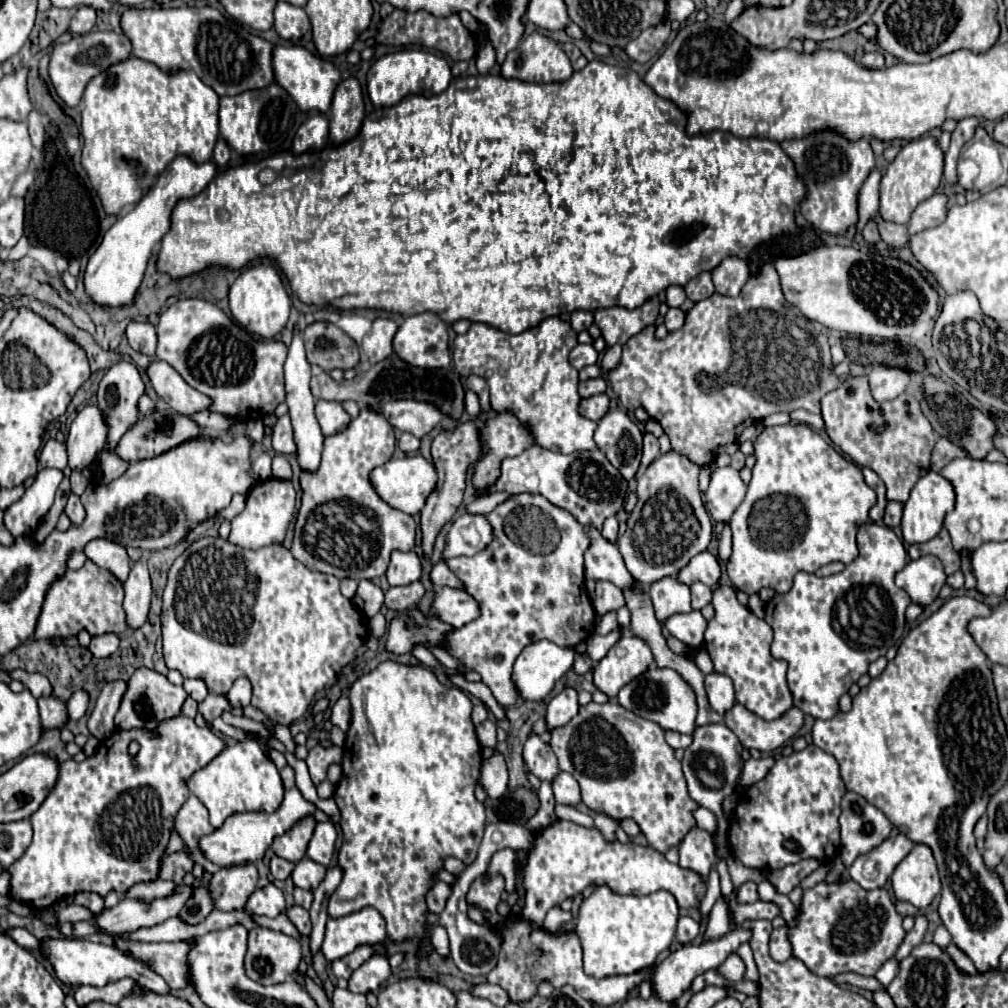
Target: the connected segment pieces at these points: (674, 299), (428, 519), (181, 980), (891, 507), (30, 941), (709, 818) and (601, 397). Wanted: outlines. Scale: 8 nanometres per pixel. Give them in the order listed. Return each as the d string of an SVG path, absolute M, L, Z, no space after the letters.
M679 285L667 287L667 291L665 291L665 301L667 301L669 307L679 307L679 305L685 301L685 291L683 291L683 287L679 287Z
M473 421L461 423L453 431L441 431L433 439L431 457L433 457L433 465L437 469L439 479L437 479L435 491L429 495L429 499L425 503L425 509L421 511L421 525L423 525L423 529L421 529L421 533L423 533L421 547L423 547L423 557L425 559L431 557L437 535L451 521L453 513L461 505L461 501L463 501L463 489L465 489L465 473L467 473L469 465L479 459L479 455L481 455L481 449L479 449L479 427Z
M117 939L115 945L119 949L131 951L139 957L147 967L159 973L171 989L185 989L191 985L189 981L189 949L193 943L175 941L175 943L133 943Z
M891 501L891 503L887 503L887 509L885 509L885 517L883 517L883 521L885 521L887 527L897 527L897 525L901 523L901 515L903 515L903 505Z
M17 927L17 929L7 929L7 935L9 935L9 937L11 937L19 947L23 947L23 949L27 949L27 951L41 953L39 941L37 941L29 931L25 931L25 929Z
M697 807L697 809L693 811L693 817L695 817L697 825L699 825L701 829L709 831L709 833L713 833L713 831L717 829L717 821L715 821L715 815L713 815L709 809L705 809L705 807Z
M605 393L581 399L581 403L579 403L581 417L587 417L591 421L599 421L607 413L607 409L609 409L609 397Z

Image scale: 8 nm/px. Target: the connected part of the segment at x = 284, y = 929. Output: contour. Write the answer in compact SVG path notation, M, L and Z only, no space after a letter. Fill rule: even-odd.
M281 913L281 915L275 917L275 919L269 919L269 917L257 917L257 915L253 915L253 919L255 919L261 927L269 927L269 929L273 929L273 931L281 931L281 933L291 935L291 937L295 937L295 939L301 937L299 931L293 927L293 923L285 917L285 913Z

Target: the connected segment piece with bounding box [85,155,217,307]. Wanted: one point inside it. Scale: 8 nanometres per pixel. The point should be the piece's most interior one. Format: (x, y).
(115, 270)

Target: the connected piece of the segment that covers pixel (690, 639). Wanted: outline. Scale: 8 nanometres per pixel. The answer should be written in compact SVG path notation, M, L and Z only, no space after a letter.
M701 611L673 615L665 621L667 631L689 647L701 647L703 645L705 625L707 625L707 619L701 615Z

